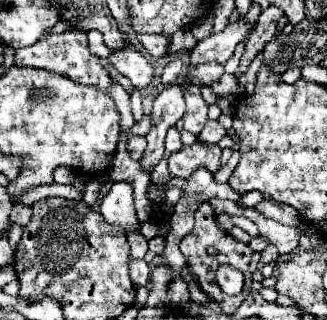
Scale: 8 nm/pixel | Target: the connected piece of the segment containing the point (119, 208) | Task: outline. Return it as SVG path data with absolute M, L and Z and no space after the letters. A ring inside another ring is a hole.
M116 181L108 195L102 199L100 213L110 225L120 225L124 229L140 229L134 201L132 201L132 185L126 181Z

